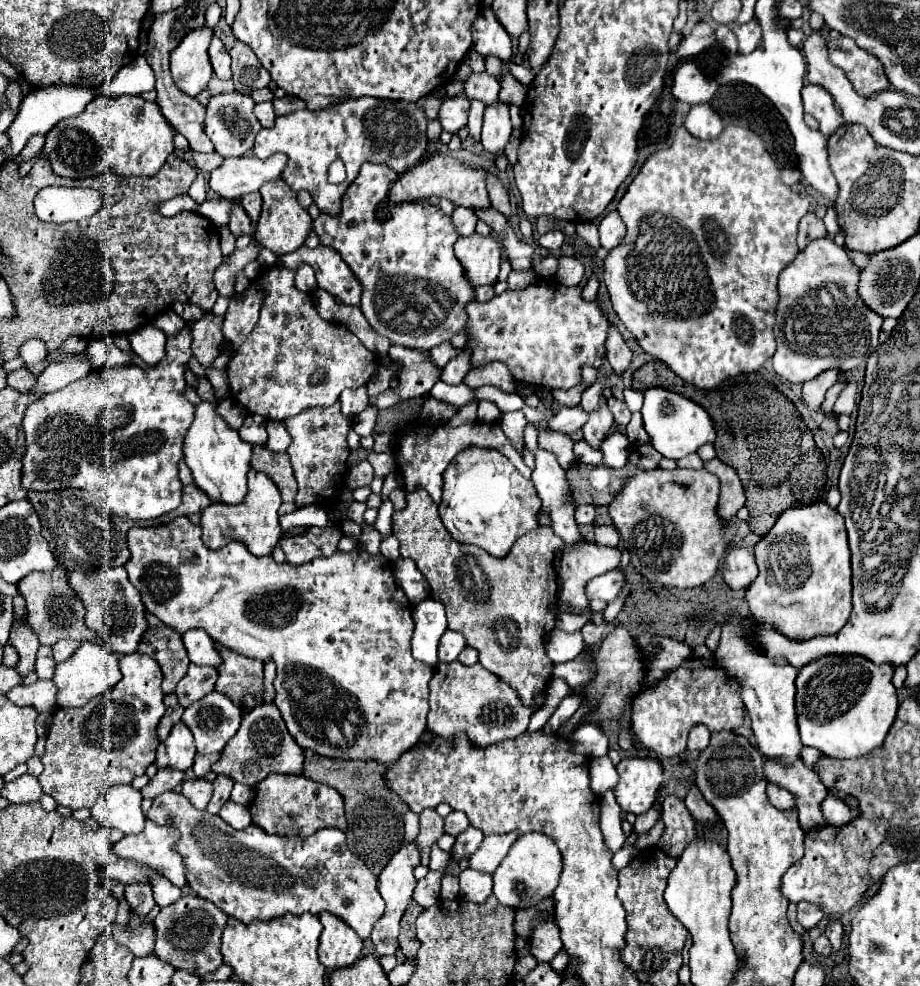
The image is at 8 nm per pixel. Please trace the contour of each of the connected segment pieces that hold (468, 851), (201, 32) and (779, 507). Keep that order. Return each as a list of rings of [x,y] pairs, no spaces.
[[[466,828],[462,834],[458,834],[454,848],[450,850],[450,860],[448,864],[458,864],[460,860],[468,860],[472,854],[476,854],[476,850],[480,848],[484,840],[484,834],[476,828]]]
[[[204,26],[192,30],[170,54],[170,70],[174,84],[186,96],[198,96],[212,78],[212,64],[208,46],[214,38],[214,30]]]
[[[652,360],[634,372],[632,388],[644,392],[654,386],[668,388],[706,408],[718,432],[714,442],[716,456],[738,472],[746,490],[746,508],[750,510],[748,526],[754,534],[768,534],[786,508],[822,500],[826,460],[808,428],[812,412],[802,400],[802,384],[784,382],[780,376],[770,380],[754,372],[736,378],[736,382],[724,382],[720,388],[700,390],[672,374],[666,364]]]

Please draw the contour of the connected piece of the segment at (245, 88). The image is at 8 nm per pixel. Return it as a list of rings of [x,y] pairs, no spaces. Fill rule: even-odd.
[[[236,42],[230,50],[232,56],[232,80],[238,92],[250,94],[252,90],[266,88],[270,84],[270,74],[258,62],[256,54],[252,54],[250,46]]]

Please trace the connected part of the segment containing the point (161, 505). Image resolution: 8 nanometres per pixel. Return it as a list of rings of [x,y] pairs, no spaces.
[[[190,330],[168,338],[166,356],[152,370],[130,366],[106,366],[92,370],[86,378],[62,390],[46,394],[26,408],[22,430],[26,434],[26,454],[22,470],[24,490],[80,488],[94,496],[96,506],[112,518],[140,522],[156,520],[182,504],[184,484],[178,478],[184,434],[192,424],[192,404],[184,398],[184,366],[192,356]]]

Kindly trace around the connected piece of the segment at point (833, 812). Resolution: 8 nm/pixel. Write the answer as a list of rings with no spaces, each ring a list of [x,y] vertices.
[[[830,794],[824,798],[820,810],[824,814],[826,824],[832,824],[832,826],[844,826],[856,816],[856,810],[848,808],[840,798],[834,798],[834,796],[830,798]]]

